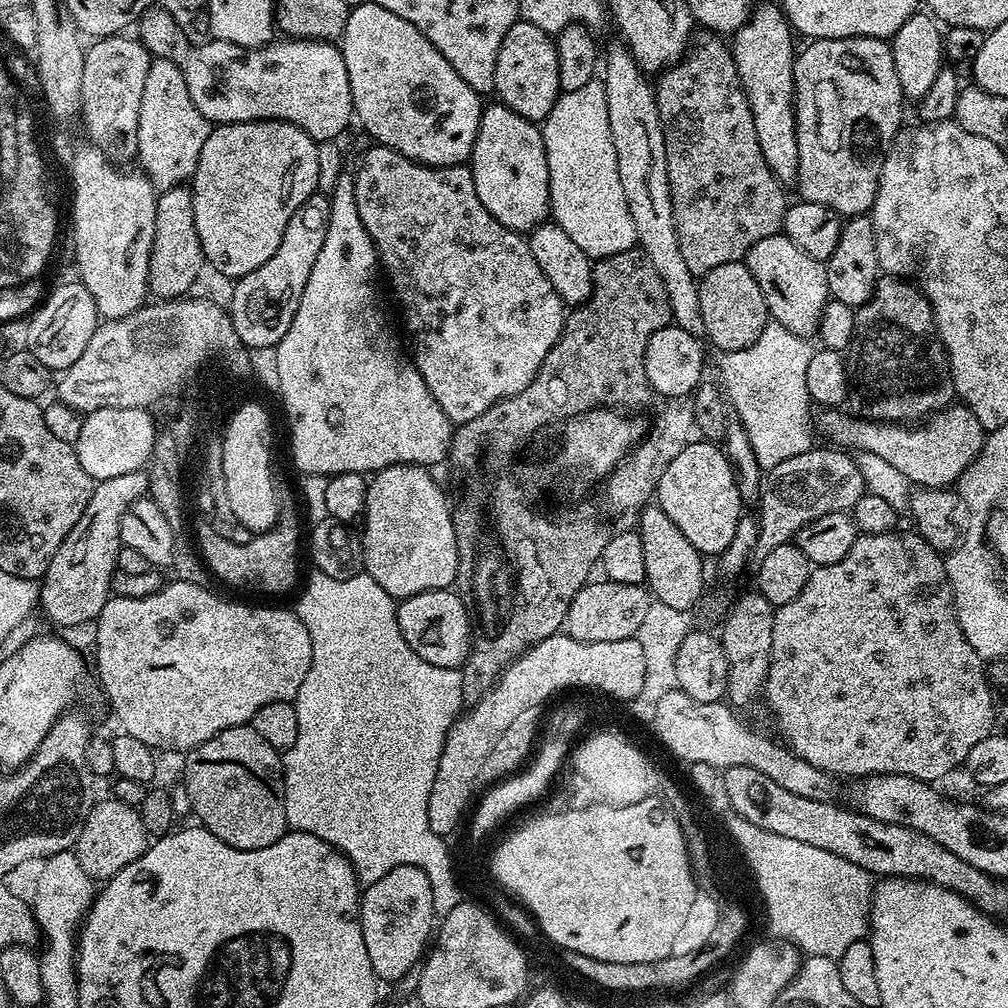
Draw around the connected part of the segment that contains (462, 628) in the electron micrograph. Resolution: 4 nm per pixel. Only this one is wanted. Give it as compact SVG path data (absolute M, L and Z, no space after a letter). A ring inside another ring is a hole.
M435 588L422 594L405 596L397 603L396 617L402 630L402 638L410 642L410 650L418 658L426 658L434 666L460 668L468 656L472 644L472 625L468 611L455 591Z

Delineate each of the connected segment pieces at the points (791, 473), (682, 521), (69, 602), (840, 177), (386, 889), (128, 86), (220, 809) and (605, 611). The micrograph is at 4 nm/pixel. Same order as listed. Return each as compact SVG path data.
M813 446L767 469L758 497L760 533L752 551L757 561L766 558L774 546L789 543L804 524L817 520L822 514L847 513L854 502L864 496L866 489L862 470L856 465L856 456L839 447L831 447Z
M693 442L666 466L666 474L656 487L655 503L686 534L688 541L696 547L705 557L716 558L720 553L725 552L730 546L730 538L734 538L734 530L738 526L742 515L742 499L739 494L739 486L736 484L736 474L733 471L731 461L725 455L723 447L717 446L712 442Z
M144 470L106 478L93 487L90 502L86 510L82 510L82 518L78 518L74 530L66 534L62 546L58 546L54 558L50 558L50 566L39 581L38 608L44 611L50 623L60 628L76 628L79 624L91 625L100 615L112 592L112 577L118 571L116 559L122 547L122 514L126 514L135 500L145 499L147 491L148 473Z
M855 36L854 38L838 38L837 40L814 40L805 43L805 48L799 49L794 66L794 82L796 91L796 133L798 134L798 174L795 187L800 188L799 199L814 200L818 204L826 204L840 213L841 217L851 218L871 213L872 206L876 202L876 191L880 181L880 168L884 165L884 157L888 155L888 149L896 138L896 133L902 127L900 119L904 116L904 108L900 103L905 103L906 98L902 94L902 85L898 82L898 70L894 70L894 54L888 40L879 40L873 36Z
M398 866L363 889L360 898L362 938L366 942L366 955L370 958L370 966L374 966L377 981L397 982L421 963L433 939L437 920L430 878L414 866Z
M117 34L101 36L96 44L84 53L85 65L82 69L81 106L79 119L84 120L84 132L87 143L93 144L100 153L117 166L128 166L137 159L138 150L138 114L142 110L142 90L146 87L146 74L154 59L143 42L135 35Z
M251 723L230 726L230 730L222 730L218 734L214 734L214 738L202 742L197 748L188 749L185 755L182 789L189 795L190 802L192 803L191 815L193 817L197 816L200 819L197 821L207 828L210 834L214 834L222 842L226 842L238 850L262 850L266 846L278 842L278 838L282 838L285 832L289 831L288 815L284 805L284 762L281 753L276 752L274 746L270 746L270 742L265 742L258 734L258 730L252 728Z
M607 578L593 579L574 594L568 603L563 631L578 642L622 642L633 639L645 619L650 593L644 584L614 582Z

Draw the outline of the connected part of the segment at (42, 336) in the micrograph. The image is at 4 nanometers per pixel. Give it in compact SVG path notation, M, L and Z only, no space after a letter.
M79 282L60 284L49 291L34 312L31 313L29 324L29 342L27 351L42 362L42 366L53 370L63 370L74 366L82 350L94 338L94 330L98 327L98 313L94 300L90 298L90 290Z

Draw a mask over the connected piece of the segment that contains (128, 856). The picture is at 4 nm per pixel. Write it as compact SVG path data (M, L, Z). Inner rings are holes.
M105 798L101 804L100 801L93 803L76 839L74 851L78 862L82 862L82 870L86 870L93 881L103 882L118 874L118 870L130 866L130 862L147 850L149 843L150 837L142 826L139 811L117 800Z

